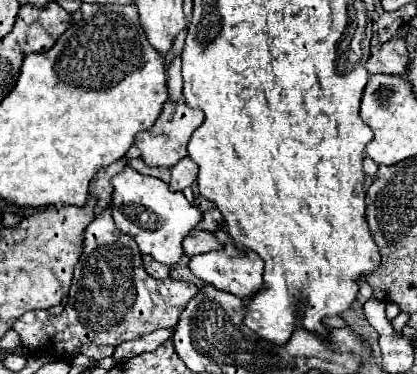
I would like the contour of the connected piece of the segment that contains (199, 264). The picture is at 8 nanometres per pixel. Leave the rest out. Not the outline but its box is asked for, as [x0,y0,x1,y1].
[190,230,264,300]

